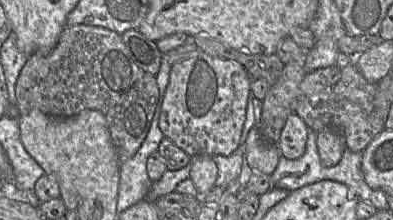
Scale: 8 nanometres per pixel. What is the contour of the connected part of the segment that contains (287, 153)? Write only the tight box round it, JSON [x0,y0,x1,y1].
[278,114,308,160]

